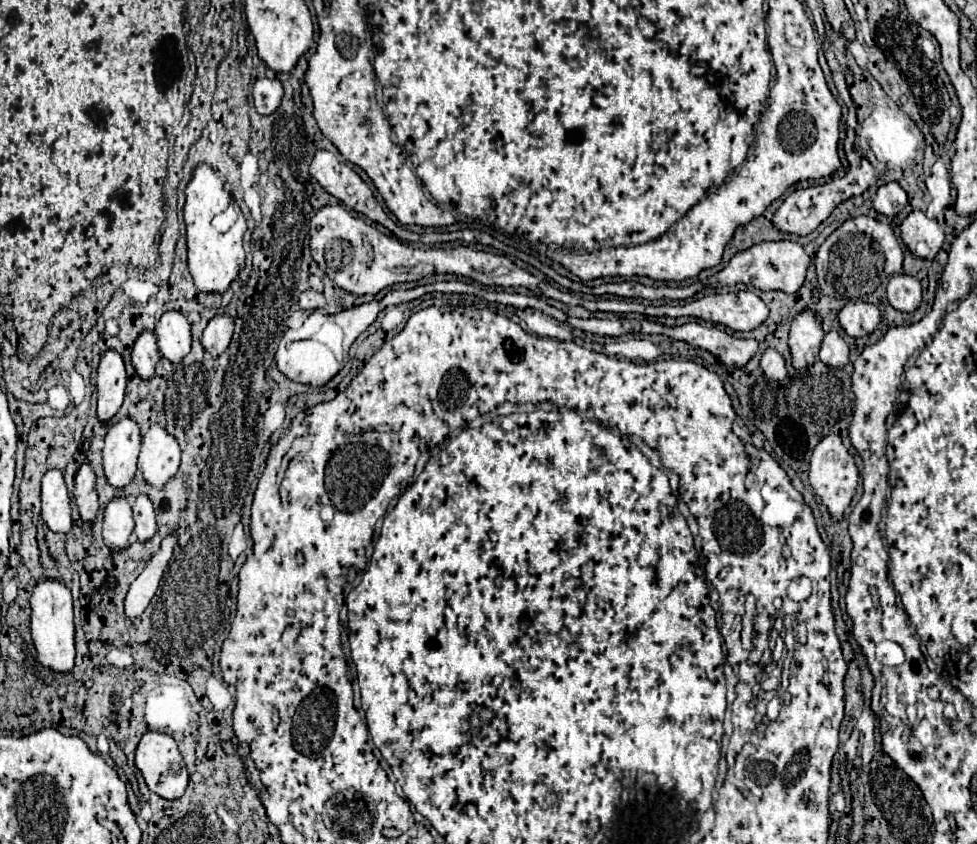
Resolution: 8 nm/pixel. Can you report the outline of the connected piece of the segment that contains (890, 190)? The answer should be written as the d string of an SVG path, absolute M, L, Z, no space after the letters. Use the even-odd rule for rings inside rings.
M889 182L889 184L879 186L879 190L877 190L875 198L873 198L873 208L879 214L889 216L889 218L897 216L905 208L905 204L907 204L907 194L895 182Z

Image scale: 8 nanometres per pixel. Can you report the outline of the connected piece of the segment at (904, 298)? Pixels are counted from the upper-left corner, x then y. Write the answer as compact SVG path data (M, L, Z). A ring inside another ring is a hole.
M907 274L891 276L887 284L887 300L899 312L915 312L923 300L921 282Z

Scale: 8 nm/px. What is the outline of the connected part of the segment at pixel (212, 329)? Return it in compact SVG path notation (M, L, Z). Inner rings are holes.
M215 316L207 324L201 344L209 356L219 356L221 352L227 350L233 334L233 320L229 316Z

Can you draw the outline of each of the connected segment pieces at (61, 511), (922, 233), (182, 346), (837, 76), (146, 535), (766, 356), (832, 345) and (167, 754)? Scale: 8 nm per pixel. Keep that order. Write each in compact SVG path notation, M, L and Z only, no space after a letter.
M49 470L43 476L41 484L41 518L49 526L49 530L67 534L71 532L71 498L63 480L61 470Z
M913 210L901 222L901 240L913 256L933 260L943 246L945 234L937 220L927 218L921 210Z
M167 312L155 326L157 348L169 362L181 362L191 350L191 326L181 312Z
M825 40L825 56L827 56L827 62L829 62L829 68L833 72L833 82L839 90L839 96L843 98L843 102L847 104L849 108L849 116L847 116L847 138L845 138L845 154L849 158L849 170L843 178L837 178L837 180L829 180L829 184L819 184L819 186L811 186L811 188L805 188L805 190L795 190L787 196L787 200L777 208L777 212L773 214L773 226L781 232L789 232L789 234L795 234L795 236L807 236L811 234L841 202L853 198L853 196L859 196L863 194L869 186L875 184L875 168L871 166L869 160L861 158L855 148L853 148L853 142L855 142L855 126L857 126L857 118L855 118L855 104L849 96L849 90L847 90L847 84L845 84L845 76L841 72L841 66L833 54L833 48L831 44Z
M139 494L133 498L131 504L133 518L135 518L135 536L139 542L147 542L157 534L157 522L155 522L155 512L153 504L145 494Z
M767 348L763 352L763 358L761 358L761 368L765 372L767 378L771 380L783 380L787 376L787 370L785 370L785 360L783 356L773 350L773 348Z
M827 332L821 344L821 362L829 368L843 368L849 360L849 346L837 332Z
M163 732L143 734L143 738L135 750L135 766L143 774L143 780L153 794L157 794L165 800L177 800L183 796L187 782L189 782L189 774L187 774L183 758L177 750L177 742L169 734L163 734Z

